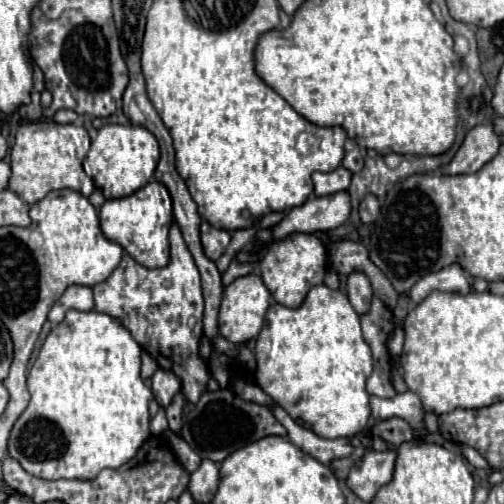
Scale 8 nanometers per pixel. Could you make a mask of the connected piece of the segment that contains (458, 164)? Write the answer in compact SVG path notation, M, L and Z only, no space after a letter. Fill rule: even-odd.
M478 125L468 131L460 149L452 157L450 163L442 165L440 171L446 175L460 173L476 173L482 165L486 165L500 147L502 137L492 131L492 125Z

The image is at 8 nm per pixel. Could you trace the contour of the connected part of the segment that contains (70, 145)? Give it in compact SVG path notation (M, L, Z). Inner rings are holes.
M34 121L18 127L16 141L10 151L12 177L8 189L16 193L26 203L36 203L44 199L50 191L72 189L88 197L94 191L94 183L86 177L82 161L90 149L90 137L84 127L78 125L60 125L54 121Z

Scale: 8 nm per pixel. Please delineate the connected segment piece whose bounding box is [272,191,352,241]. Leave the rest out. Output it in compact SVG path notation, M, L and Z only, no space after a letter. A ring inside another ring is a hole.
M340 191L326 197L310 197L304 205L294 207L282 223L278 223L272 233L276 233L276 241L284 239L292 233L314 233L326 231L342 225L350 215L350 193Z

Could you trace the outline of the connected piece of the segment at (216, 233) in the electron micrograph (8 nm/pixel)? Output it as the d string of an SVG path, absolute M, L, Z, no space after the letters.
M202 221L200 225L200 239L202 239L202 247L204 247L204 253L210 261L216 261L224 249L228 247L230 243L230 233L224 231L224 229L216 229L212 225L208 225L206 221Z

